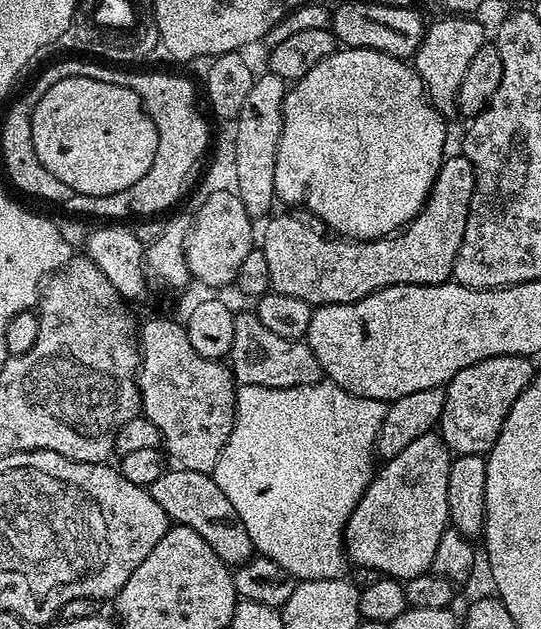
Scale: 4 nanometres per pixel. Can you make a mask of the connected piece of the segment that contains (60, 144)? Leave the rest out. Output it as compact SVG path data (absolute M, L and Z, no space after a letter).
M66 77L37 103L32 115L33 147L37 159L64 182L72 194L113 195L133 187L157 155L157 127L129 87L97 83L97 79Z

